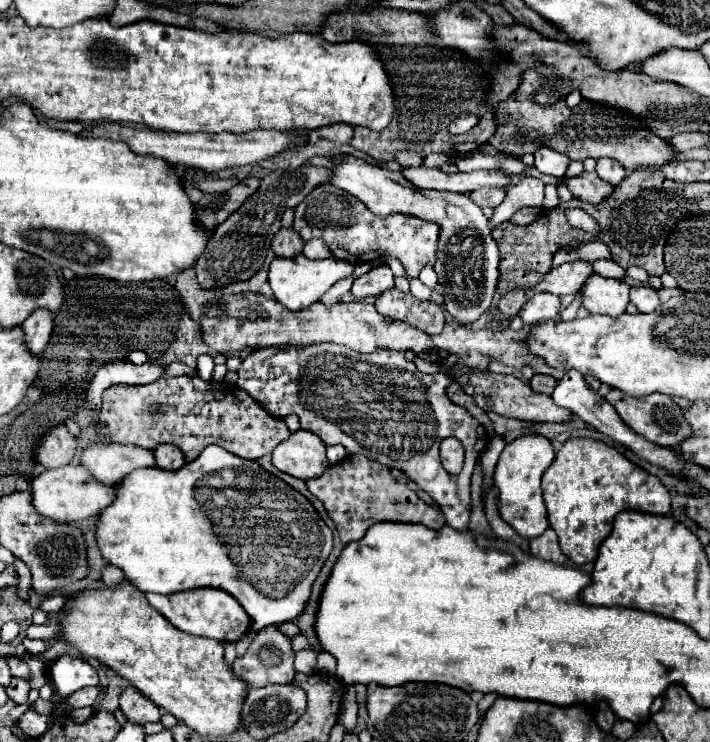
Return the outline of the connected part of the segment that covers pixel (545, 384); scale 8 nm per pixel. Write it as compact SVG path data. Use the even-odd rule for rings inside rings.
M536 374L532 380L530 380L530 386L534 392L540 392L540 394L552 394L554 388L556 388L556 378L552 376L546 376L546 374Z

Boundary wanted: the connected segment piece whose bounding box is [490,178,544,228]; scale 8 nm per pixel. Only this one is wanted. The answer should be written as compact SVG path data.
M522 178L514 188L506 192L506 198L500 206L494 208L490 218L490 228L496 228L500 222L510 220L510 216L522 206L542 206L544 184L540 178Z

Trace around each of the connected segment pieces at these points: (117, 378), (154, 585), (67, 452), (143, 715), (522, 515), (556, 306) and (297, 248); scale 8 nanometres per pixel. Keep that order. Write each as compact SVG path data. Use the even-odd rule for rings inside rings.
M130 360L106 364L92 378L92 382L84 394L84 398L86 398L84 408L98 414L102 408L102 394L104 394L104 390L108 390L108 386L110 388L116 384L142 386L142 384L154 382L156 378L160 378L160 374L162 374L162 366L154 364L154 362L146 362L142 366L136 366Z
M216 444L206 446L204 452L196 460L186 462L182 468L178 468L174 472L162 470L158 466L156 468L132 470L122 482L118 482L114 486L114 490L116 490L114 502L96 516L96 544L102 552L102 556L112 566L120 568L124 572L124 576L128 578L128 582L132 586L136 586L138 590L142 590L142 592L172 594L172 592L182 592L182 590L202 588L202 586L222 588L242 604L242 608L252 618L252 628L254 630L262 630L262 628L272 626L272 624L290 622L304 610L304 604L310 596L310 586L316 580L320 568L324 566L324 562L326 562L326 558L332 550L332 530L324 524L324 520L320 518L320 514L316 512L316 508L312 506L312 502L306 496L302 496L298 490L290 488L288 484L284 484L284 486L276 484L272 488L264 488L264 468L256 460L242 460L238 456L232 456L228 450L224 450Z
M64 424L52 426L36 446L36 462L44 468L60 468L70 464L76 452L76 438L66 430Z
M128 686L120 696L120 710L124 712L126 720L132 724L146 724L146 722L160 722L160 708L144 698L134 686Z
M526 434L526 436L516 438L514 442L506 444L506 448L502 450L498 464L496 464L494 486L498 490L500 516L526 540L538 538L548 528L540 480L542 480L544 470L552 464L552 460L554 460L554 448L546 436Z
M536 294L532 300L528 300L520 314L524 324L538 324L546 320L558 320L560 316L560 298L554 294Z
M280 228L272 240L272 250L280 258L294 258L302 254L304 240L294 228Z

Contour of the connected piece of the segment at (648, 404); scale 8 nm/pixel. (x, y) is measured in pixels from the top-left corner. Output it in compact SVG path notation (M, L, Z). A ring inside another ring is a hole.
M612 388L606 394L606 402L614 406L614 410L620 414L620 418L634 432L640 432L644 438L652 440L654 444L660 444L660 446L678 446L684 440L692 438L692 428L690 428L690 424L684 418L684 410L668 394L654 392L654 394L648 394L648 396L642 396L642 398L632 398L632 396L620 392L618 388Z

